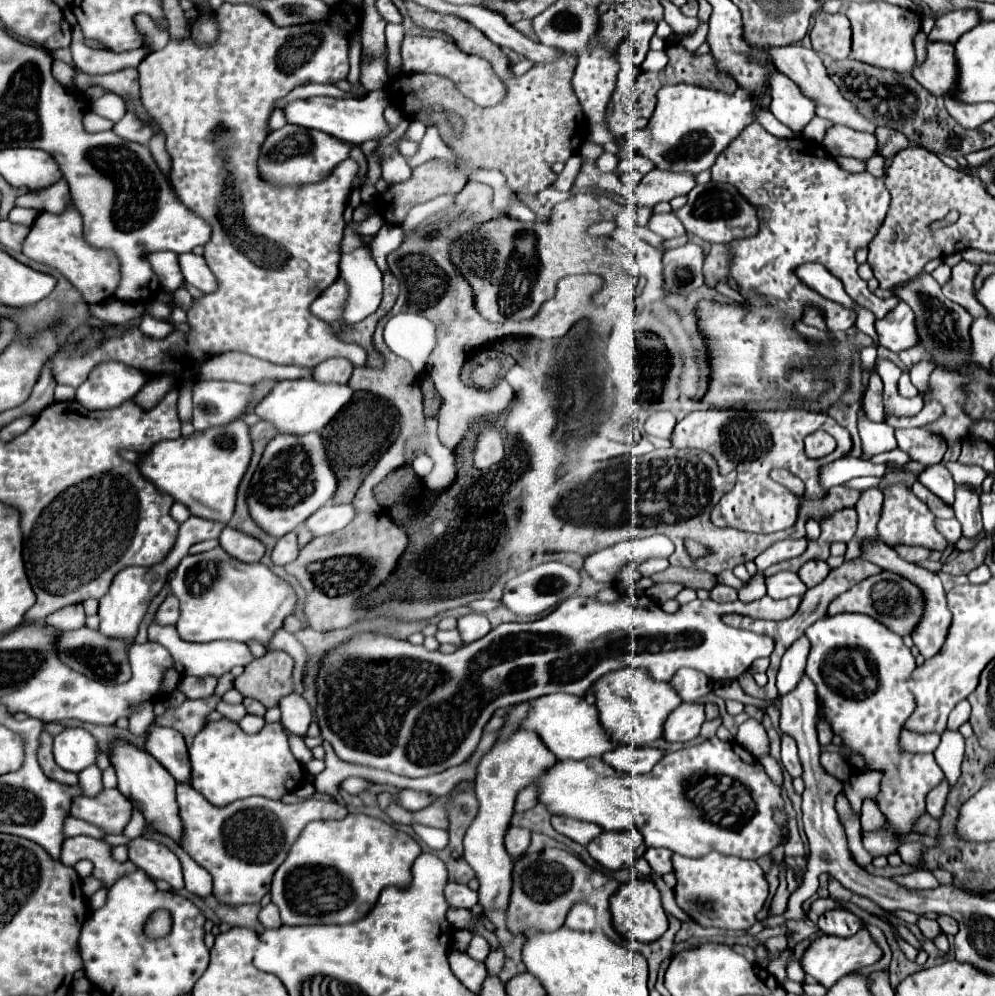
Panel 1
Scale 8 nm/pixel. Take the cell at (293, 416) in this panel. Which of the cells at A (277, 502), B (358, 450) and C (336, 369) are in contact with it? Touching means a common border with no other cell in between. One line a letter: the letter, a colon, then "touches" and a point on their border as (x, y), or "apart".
A: touches (299, 434)
B: touches (339, 411)
C: touches (328, 382)

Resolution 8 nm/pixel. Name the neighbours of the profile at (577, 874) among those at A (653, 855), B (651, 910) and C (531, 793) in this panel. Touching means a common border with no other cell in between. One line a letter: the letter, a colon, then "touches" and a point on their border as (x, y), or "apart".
A: apart
B: touches (611, 911)
C: apart

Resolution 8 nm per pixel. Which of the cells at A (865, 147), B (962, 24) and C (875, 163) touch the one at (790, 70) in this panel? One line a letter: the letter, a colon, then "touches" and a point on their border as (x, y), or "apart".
A: touches (854, 129)
B: apart
C: apart

